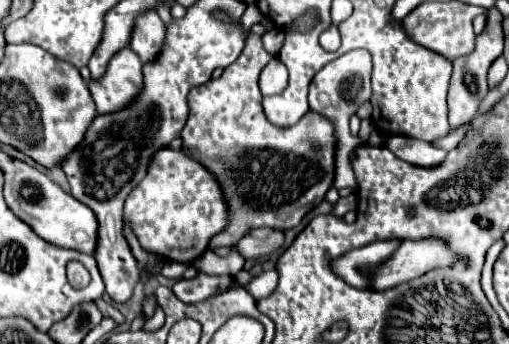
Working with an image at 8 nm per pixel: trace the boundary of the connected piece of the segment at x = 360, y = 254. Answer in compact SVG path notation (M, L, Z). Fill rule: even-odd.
M375 241L371 245L353 249L345 253L343 257L333 261L333 271L343 277L349 285L357 289L369 289L369 273L361 273L361 269L373 269L373 265L381 265L381 261L387 261L395 251L401 241Z

